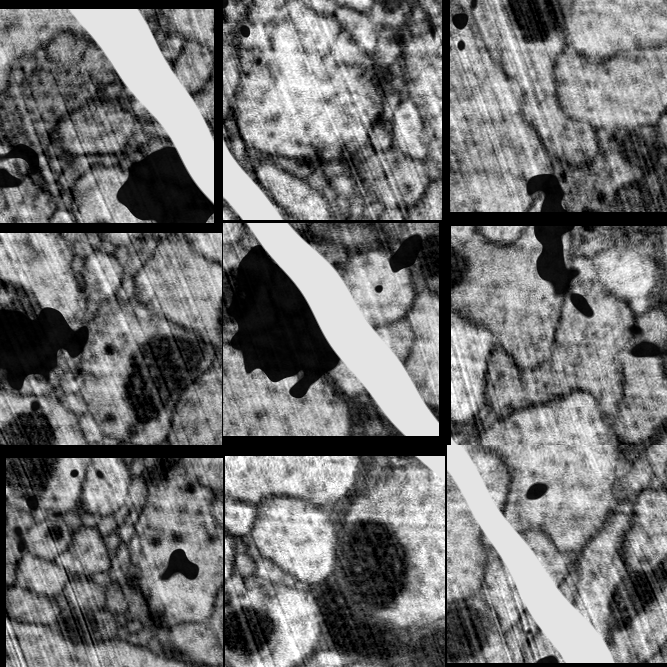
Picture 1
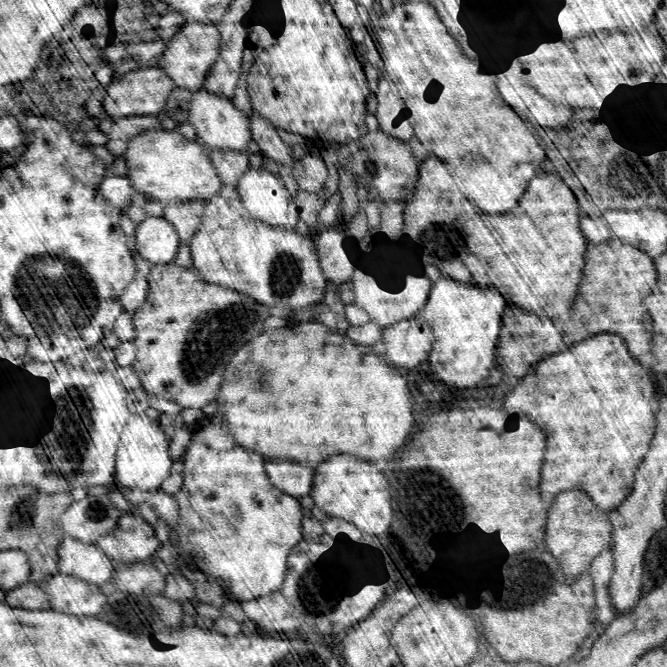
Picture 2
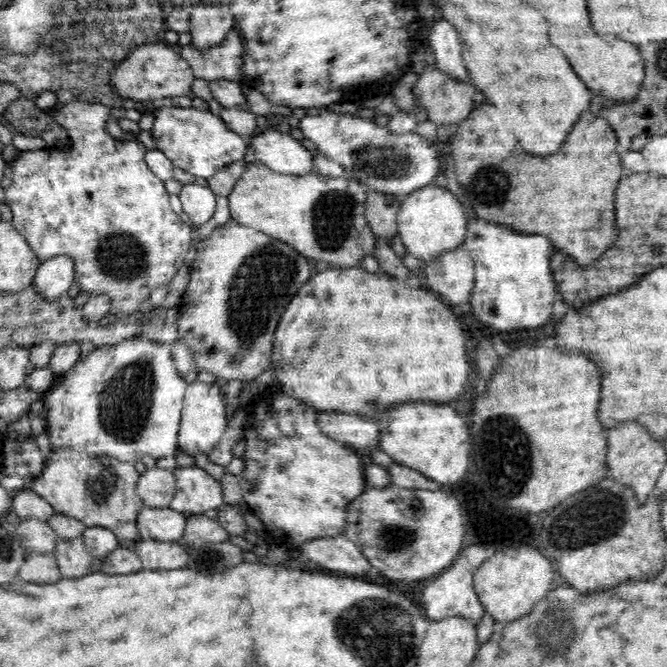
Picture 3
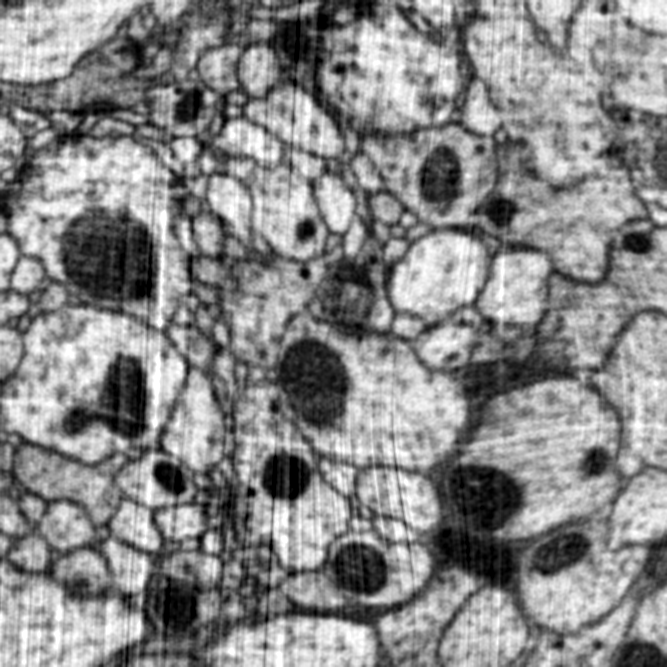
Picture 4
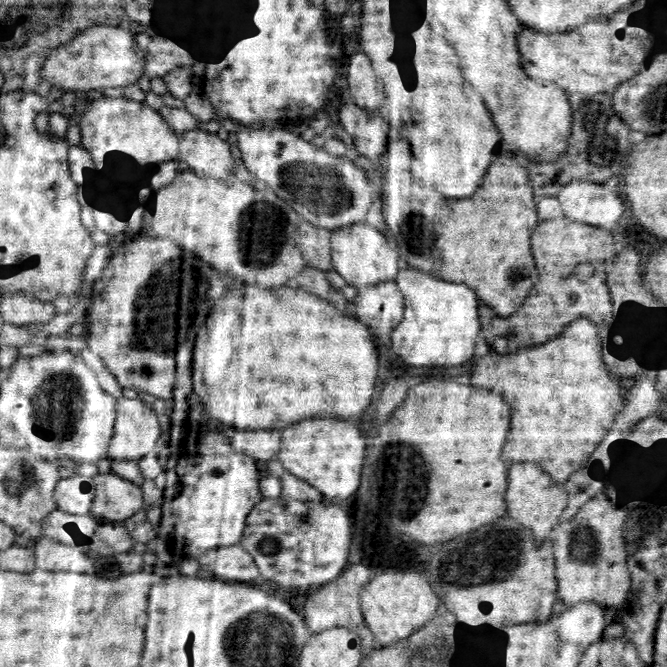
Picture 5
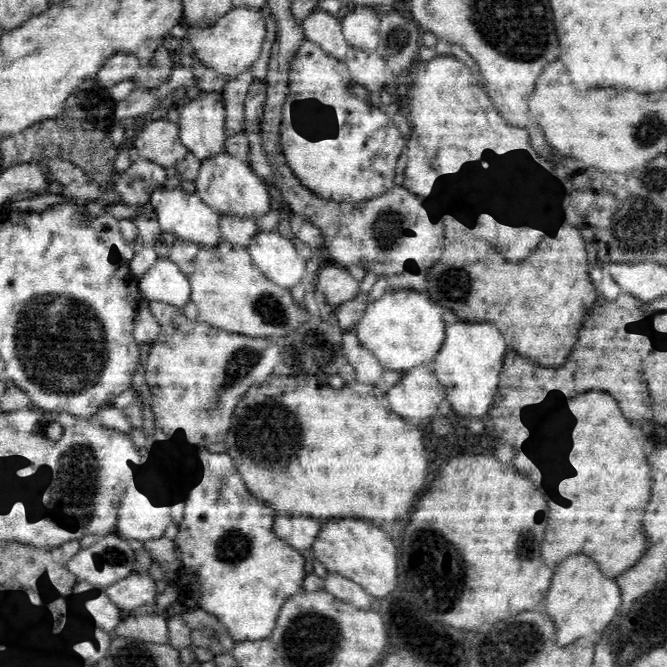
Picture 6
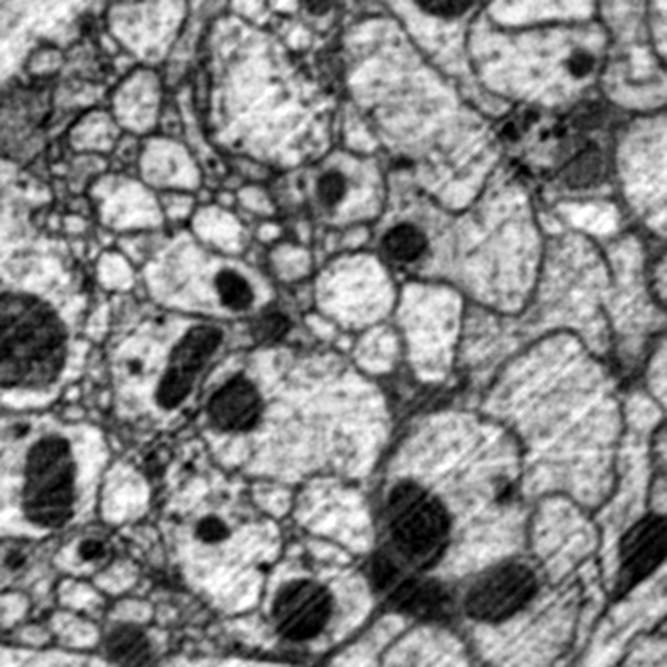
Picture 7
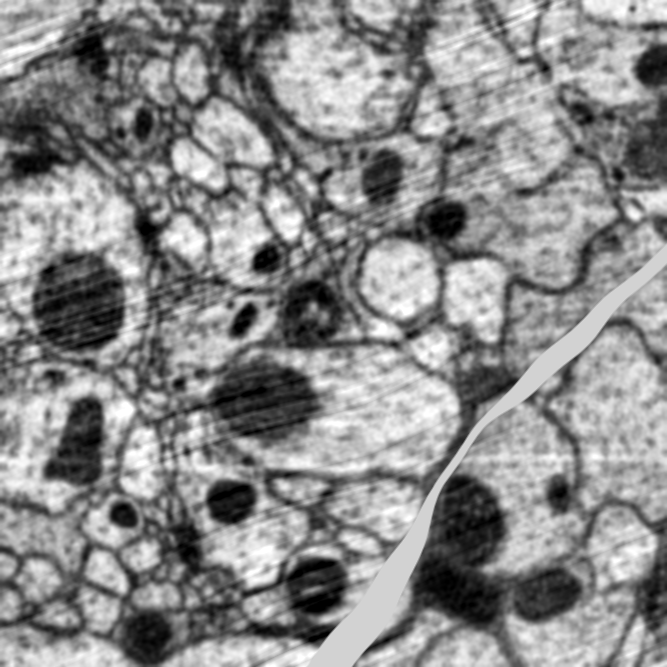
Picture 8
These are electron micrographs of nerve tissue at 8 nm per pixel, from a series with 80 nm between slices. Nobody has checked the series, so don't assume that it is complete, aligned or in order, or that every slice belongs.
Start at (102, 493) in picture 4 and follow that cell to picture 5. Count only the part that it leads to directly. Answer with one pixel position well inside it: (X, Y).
(6, 484)

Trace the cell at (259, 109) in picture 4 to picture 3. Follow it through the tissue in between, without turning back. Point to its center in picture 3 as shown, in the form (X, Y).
(228, 93)

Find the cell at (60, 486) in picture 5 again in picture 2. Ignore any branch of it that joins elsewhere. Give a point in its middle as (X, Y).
(86, 521)

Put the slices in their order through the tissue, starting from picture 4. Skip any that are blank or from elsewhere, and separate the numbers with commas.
4, 8, 6, 7, 2, 1, 3, 5

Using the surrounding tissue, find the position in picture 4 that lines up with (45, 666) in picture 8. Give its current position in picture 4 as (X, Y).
(67, 612)

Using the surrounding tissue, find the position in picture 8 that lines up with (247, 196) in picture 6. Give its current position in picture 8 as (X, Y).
(243, 134)

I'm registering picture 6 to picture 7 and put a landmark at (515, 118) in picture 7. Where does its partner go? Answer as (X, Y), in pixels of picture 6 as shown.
(578, 173)

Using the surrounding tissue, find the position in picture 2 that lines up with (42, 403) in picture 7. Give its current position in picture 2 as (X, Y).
(70, 360)

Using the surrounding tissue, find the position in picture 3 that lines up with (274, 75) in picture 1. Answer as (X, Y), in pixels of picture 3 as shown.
(293, 33)

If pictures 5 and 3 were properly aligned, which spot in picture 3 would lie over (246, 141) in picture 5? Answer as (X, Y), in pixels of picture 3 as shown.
(307, 127)

